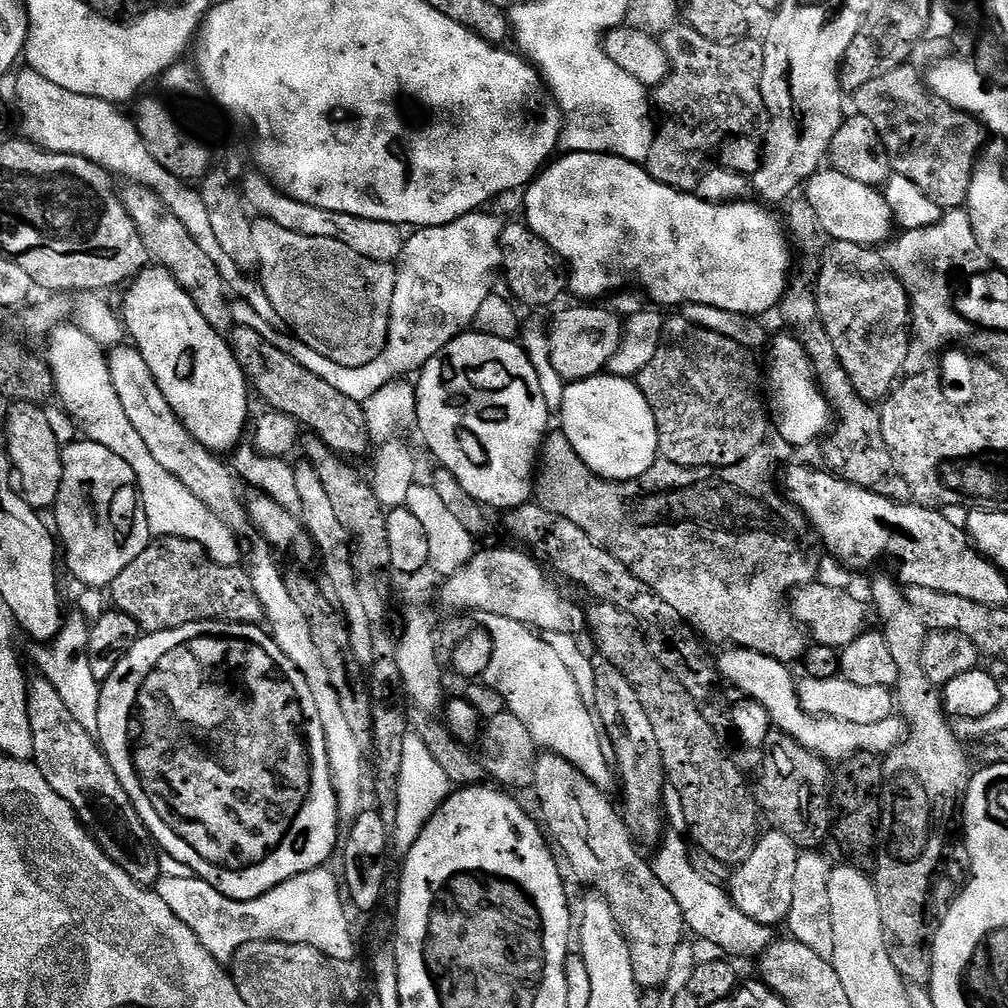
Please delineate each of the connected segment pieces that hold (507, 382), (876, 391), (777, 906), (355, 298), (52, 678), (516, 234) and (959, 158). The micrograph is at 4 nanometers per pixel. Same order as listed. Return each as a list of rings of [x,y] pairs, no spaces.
[[[465,330],[460,335],[453,338],[438,355],[430,358],[430,362],[424,365],[418,373],[420,381],[414,384],[414,399],[416,401],[415,423],[420,424],[420,432],[424,435],[424,440],[428,443],[428,448],[440,459],[439,463],[461,484],[466,493],[472,495],[480,505],[489,508],[521,508],[523,504],[529,503],[534,496],[534,473],[538,468],[538,457],[544,447],[544,438],[550,431],[548,419],[550,413],[546,406],[546,401],[542,396],[541,383],[538,373],[531,365],[530,358],[524,353],[523,348],[516,340],[506,338],[494,338],[490,334],[482,334],[475,330]]]
[[[832,240],[829,245],[824,256],[819,257],[820,273],[814,289],[822,326],[826,334],[830,334],[830,342],[834,342],[834,351],[838,353],[838,362],[842,362],[842,370],[850,374],[854,390],[858,390],[863,400],[883,401],[896,387],[904,372],[910,339],[908,295],[900,279],[884,265],[883,255],[854,242]]]
[[[775,830],[765,831],[756,843],[754,854],[750,854],[750,858],[746,858],[746,862],[735,869],[736,877],[732,880],[730,895],[738,910],[754,918],[754,922],[769,926],[783,925],[794,903],[794,874],[798,871],[801,855],[801,849],[790,838],[786,838],[786,834]]]
[[[253,219],[252,229],[260,263],[258,279],[264,285],[266,298],[270,298],[274,310],[278,310],[278,318],[282,318],[284,328],[310,346],[310,350],[318,350],[322,358],[338,362],[338,366],[361,368],[374,362],[388,341],[396,268],[392,264],[362,258],[362,254],[332,238],[306,238],[306,234],[294,234],[294,230],[286,230],[269,220]]]
[[[79,614],[69,615],[64,621],[64,627],[56,639],[47,645],[48,648],[40,656],[39,671],[62,694],[62,702],[66,702],[70,714],[82,722],[83,728],[91,736],[98,737],[98,702],[100,701],[100,685],[90,670],[89,658],[89,621]]]
[[[505,223],[504,233],[500,235],[502,280],[521,305],[524,303],[532,308],[544,308],[554,303],[563,294],[564,288],[566,292],[566,268],[549,244],[538,238],[538,234],[534,234],[527,223],[519,223]]]
[[[912,67],[890,70],[890,74],[866,82],[854,94],[855,111],[874,122],[874,130],[886,146],[895,175],[910,178],[940,208],[963,209],[968,202],[972,171],[986,144],[985,129],[979,120],[934,95],[922,72]]]

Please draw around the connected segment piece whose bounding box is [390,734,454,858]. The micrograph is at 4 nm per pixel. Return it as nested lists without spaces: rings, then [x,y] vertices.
[[[415,734],[408,735],[402,746],[402,774],[398,778],[398,822],[390,829],[390,848],[395,855],[397,852],[397,857],[407,856],[453,788],[454,785],[447,780],[445,771],[438,766],[422,738]]]

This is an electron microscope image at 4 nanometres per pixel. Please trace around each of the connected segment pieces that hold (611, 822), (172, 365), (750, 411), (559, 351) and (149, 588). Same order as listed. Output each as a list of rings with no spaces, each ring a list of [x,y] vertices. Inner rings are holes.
[[[547,750],[537,755],[532,782],[547,835],[554,844],[556,839],[555,847],[564,851],[573,874],[607,900],[628,943],[630,975],[641,989],[659,989],[670,975],[674,950],[685,939],[684,915],[670,890],[658,882],[646,856],[644,860],[621,809],[617,805],[615,808],[613,797],[594,786],[586,774]]]
[[[145,268],[131,281],[128,290],[128,297],[124,300],[124,312],[122,308],[122,323],[130,340],[132,336],[131,343],[142,354],[142,358],[146,358],[146,366],[150,366],[150,374],[154,374],[158,390],[166,394],[170,410],[178,414],[182,426],[186,426],[188,433],[202,446],[217,454],[231,453],[245,439],[250,385],[238,362],[232,357],[232,348],[227,339],[212,329],[210,322],[206,322],[202,314],[198,314],[198,306],[194,306],[190,294],[186,294],[182,286],[178,286],[176,279],[165,268]]]
[[[682,314],[676,316],[669,315],[664,321],[662,330],[662,342],[658,346],[658,354],[654,354],[654,359],[646,365],[646,370],[642,370],[638,377],[638,383],[646,402],[650,402],[650,410],[654,414],[654,422],[658,430],[658,442],[660,443],[659,455],[663,459],[674,462],[683,468],[725,468],[734,466],[738,462],[745,460],[754,450],[758,450],[765,443],[768,432],[770,436],[770,417],[766,407],[766,396],[762,391],[762,368],[756,365],[756,360],[751,351],[738,342],[730,342],[730,338],[722,338],[722,334],[714,334],[714,330],[702,330],[702,326],[694,326]]]
[[[580,306],[584,308],[564,308],[547,325],[550,360],[555,370],[566,382],[585,380],[599,376],[607,369],[609,362],[620,352],[624,342],[624,325],[621,317],[611,307]]]
[[[165,536],[152,543],[114,578],[110,600],[115,611],[129,615],[141,633],[165,632],[204,620],[220,620],[224,624],[255,624],[264,620],[264,607],[254,594],[247,567],[219,564],[198,542]]]

